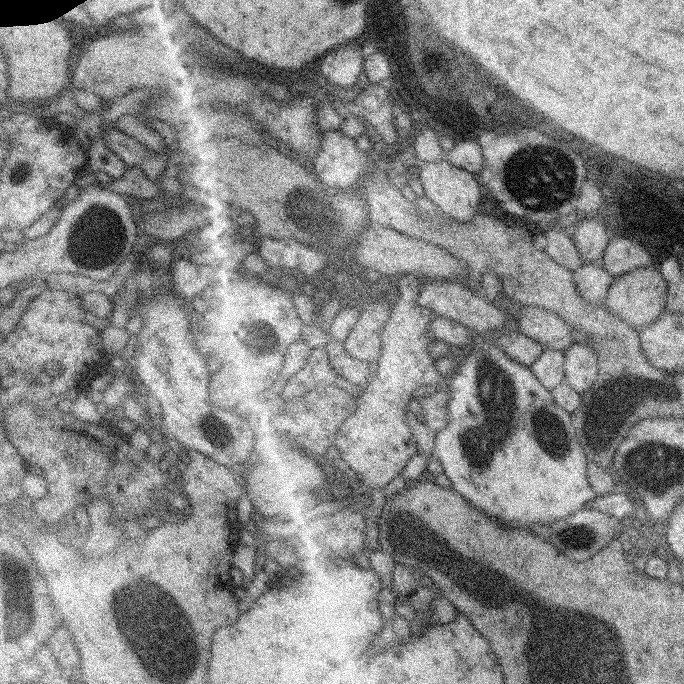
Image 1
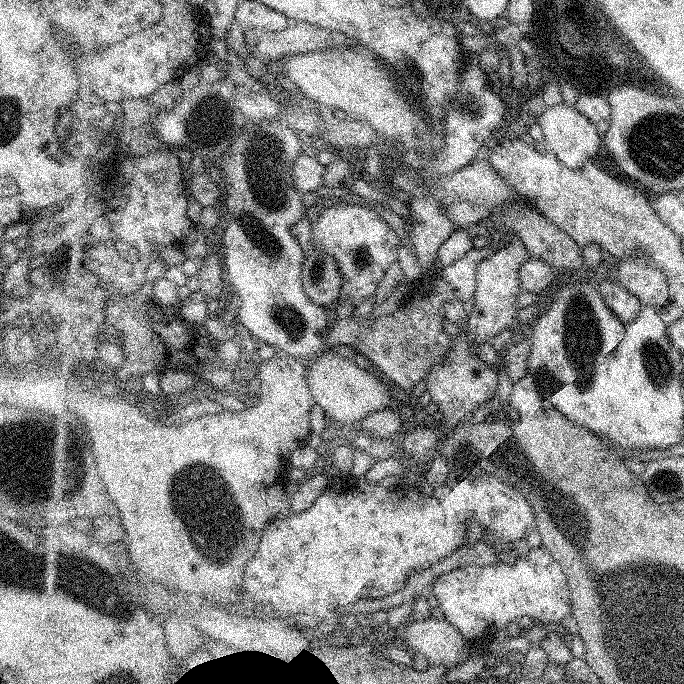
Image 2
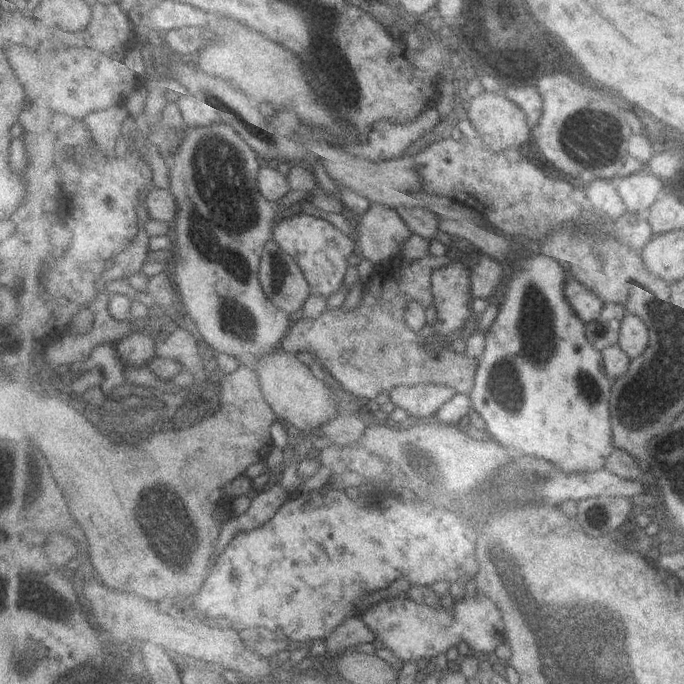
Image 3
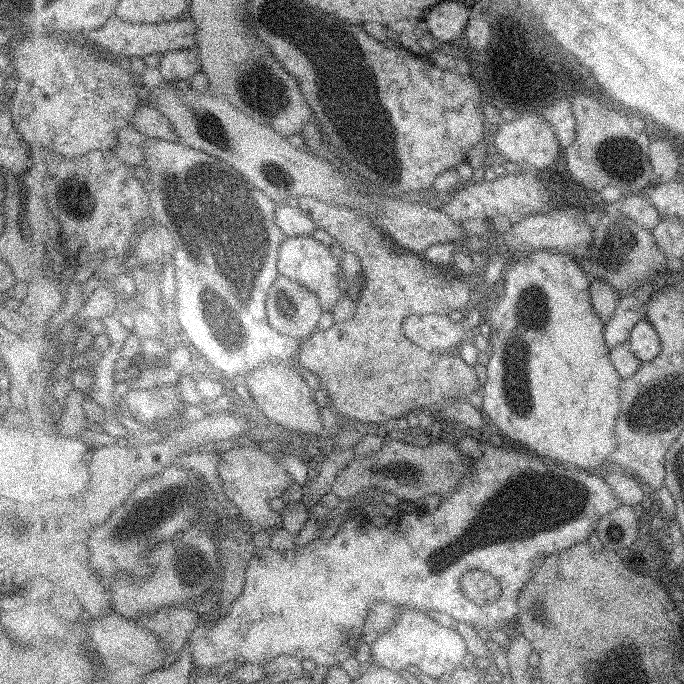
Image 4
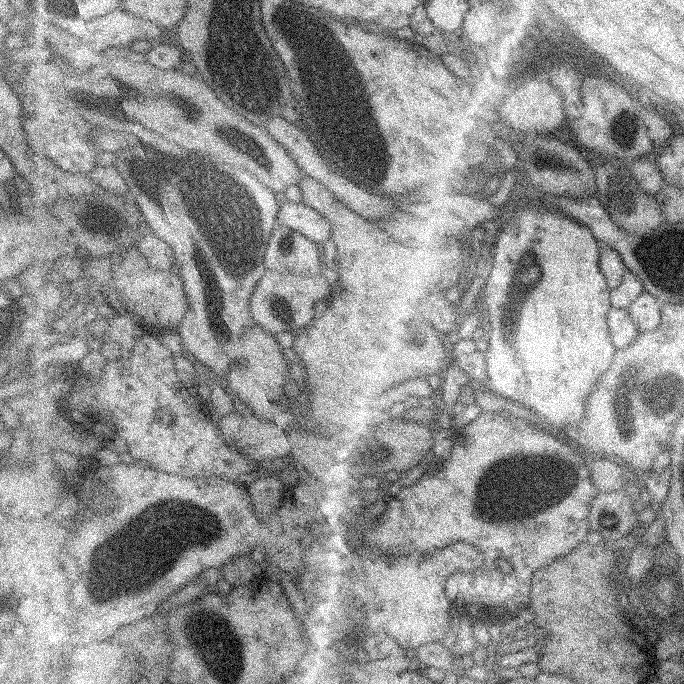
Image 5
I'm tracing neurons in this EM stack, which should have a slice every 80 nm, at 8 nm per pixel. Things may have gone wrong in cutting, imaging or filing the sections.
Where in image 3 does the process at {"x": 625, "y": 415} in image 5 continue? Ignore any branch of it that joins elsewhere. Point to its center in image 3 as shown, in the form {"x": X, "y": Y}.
{"x": 682, "y": 364}

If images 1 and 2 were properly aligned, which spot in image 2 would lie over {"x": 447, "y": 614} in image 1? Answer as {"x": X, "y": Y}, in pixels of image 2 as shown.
{"x": 529, "y": 536}

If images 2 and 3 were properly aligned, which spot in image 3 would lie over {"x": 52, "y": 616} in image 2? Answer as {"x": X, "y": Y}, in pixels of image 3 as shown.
{"x": 14, "y": 632}

